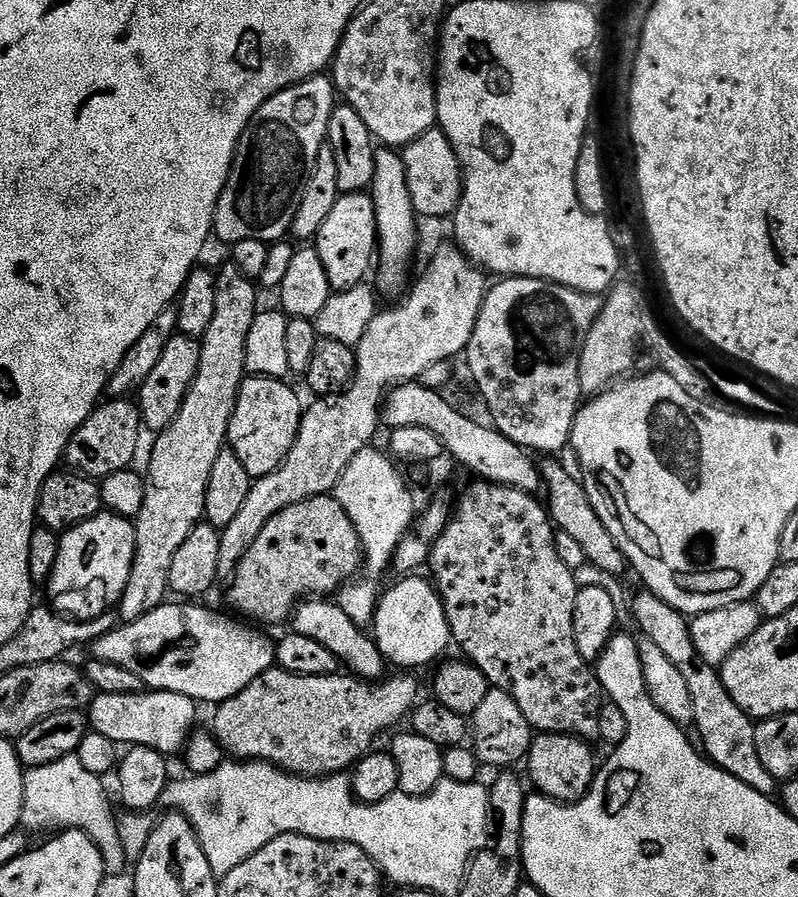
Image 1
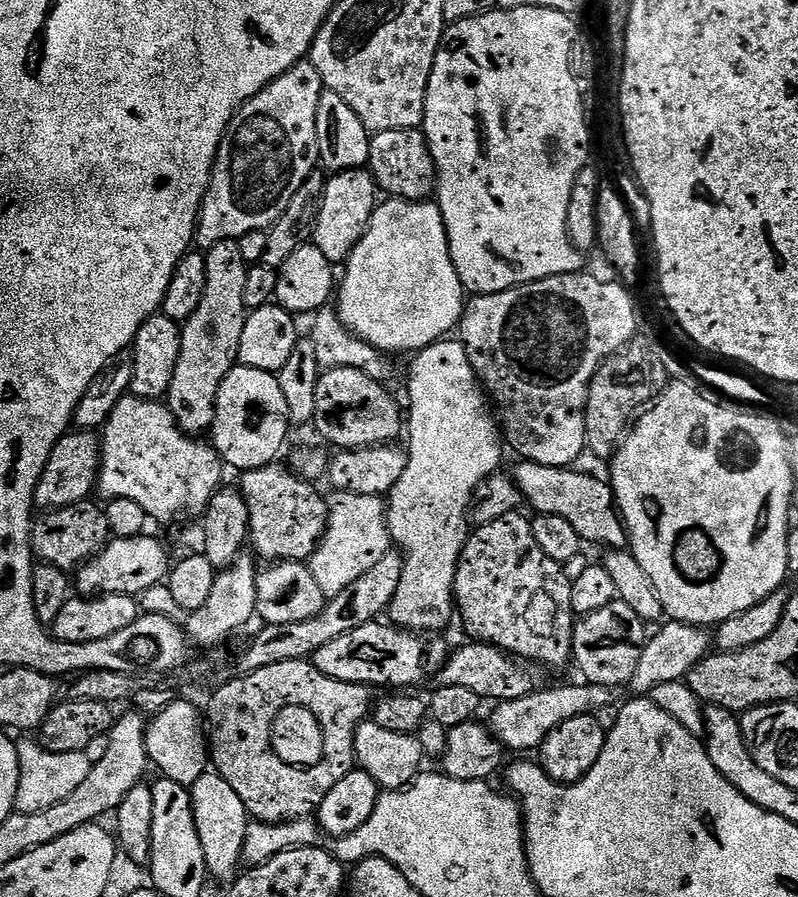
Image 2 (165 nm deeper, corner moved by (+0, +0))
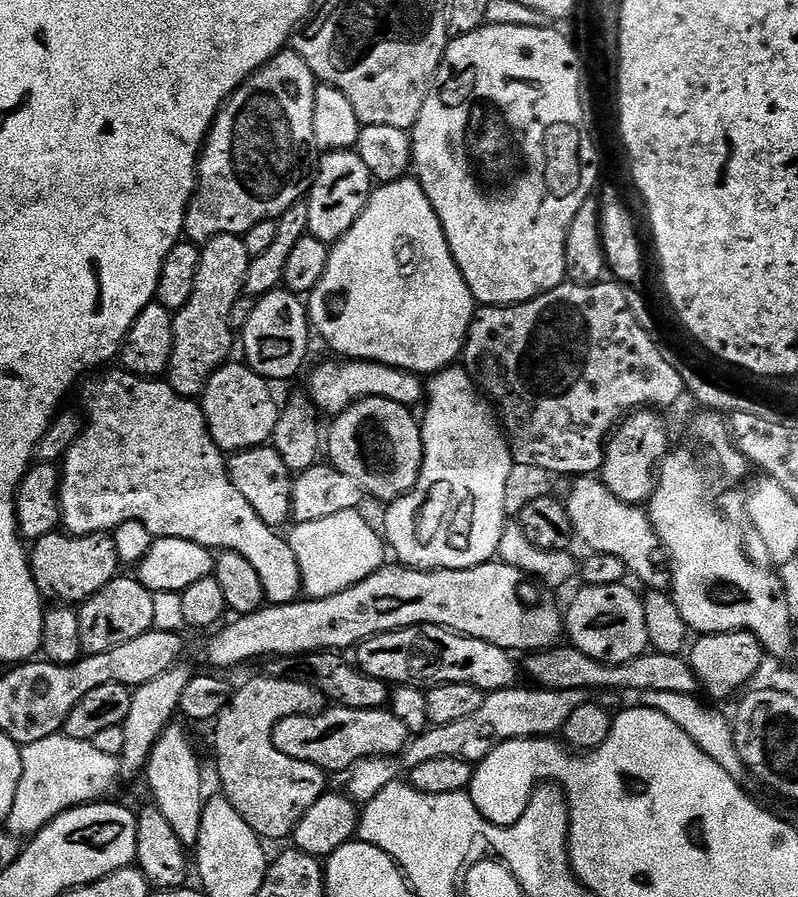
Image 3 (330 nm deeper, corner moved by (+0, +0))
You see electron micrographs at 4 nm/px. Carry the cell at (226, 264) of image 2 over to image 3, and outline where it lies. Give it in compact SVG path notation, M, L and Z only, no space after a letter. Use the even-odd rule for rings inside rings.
M215 236L200 248L198 278L194 278L194 294L172 317L174 350L170 354L166 382L179 396L203 397L210 377L224 367L232 352L234 329L230 310L245 295L244 283L249 262L243 239L238 236Z

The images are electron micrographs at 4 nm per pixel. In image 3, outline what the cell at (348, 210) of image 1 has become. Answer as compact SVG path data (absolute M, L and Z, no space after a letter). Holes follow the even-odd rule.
M354 150L342 152L325 151L318 160L318 171L306 193L308 201L308 235L318 238L326 245L342 239L358 222L362 210L374 191L374 181L366 162Z

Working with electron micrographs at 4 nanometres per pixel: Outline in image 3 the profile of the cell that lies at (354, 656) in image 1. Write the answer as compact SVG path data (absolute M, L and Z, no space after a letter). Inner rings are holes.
M117 370L108 372L96 384L96 389L88 396L88 412L90 419L85 423L80 436L72 443L68 453L64 455L62 467L60 468L60 522L63 531L73 536L85 536L95 532L111 533L113 528L122 526L122 522L142 522L146 530L150 530L153 538L165 536L166 538L182 538L186 542L194 542L203 548L211 548L220 552L237 552L258 570L258 578L262 582L264 599L268 604L289 604L301 599L302 589L300 571L297 568L297 559L287 539L275 528L271 528L258 514L254 514L254 506L238 494L238 486L228 476L228 466L225 453L221 452L220 447L215 444L208 434L208 423L204 417L204 409L195 399L187 396L179 396L171 386L160 378L145 378L135 376L132 372Z

